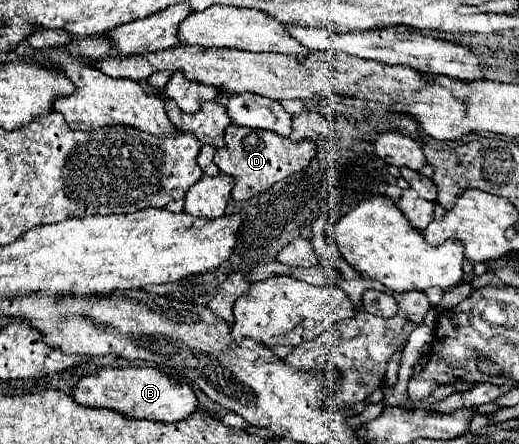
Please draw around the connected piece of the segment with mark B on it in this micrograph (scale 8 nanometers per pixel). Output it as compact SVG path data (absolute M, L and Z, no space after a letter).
M104 367L100 371L96 371L96 375L86 375L78 381L78 385L74 387L74 399L78 399L80 405L110 407L110 409L122 411L122 413L138 417L138 419L154 419L154 421L170 421L170 423L188 419L198 409L198 399L194 395L194 391L190 389L190 385L178 383L176 379L164 375L162 371L158 371L154 367L118 367L118 369Z

